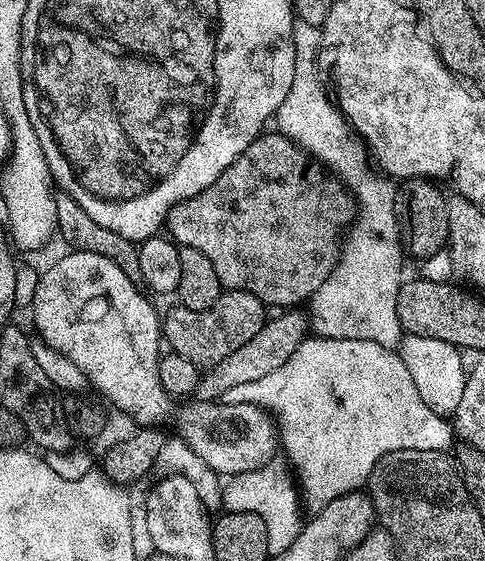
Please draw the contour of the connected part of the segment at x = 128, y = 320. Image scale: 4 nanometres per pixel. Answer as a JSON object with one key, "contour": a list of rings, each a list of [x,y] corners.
{"contour":[[[78,250],[66,252],[66,255],[64,255],[59,262],[52,263],[51,266],[43,272],[42,279],[34,286],[34,326],[38,329],[39,336],[42,337],[40,338],[41,341],[61,356],[72,360],[72,362],[76,364],[76,367],[80,368],[81,372],[84,372],[91,387],[93,387],[95,391],[98,389],[120,413],[127,414],[130,418],[135,418],[135,420],[138,421],[137,425],[139,427],[162,428],[165,427],[166,409],[169,408],[170,402],[172,403],[172,396],[160,384],[160,372],[158,371],[158,360],[160,357],[160,349],[158,350],[158,342],[160,346],[160,314],[154,311],[154,306],[149,300],[151,301],[139,288],[139,285],[131,281],[108,256],[97,254],[96,252]]]}

